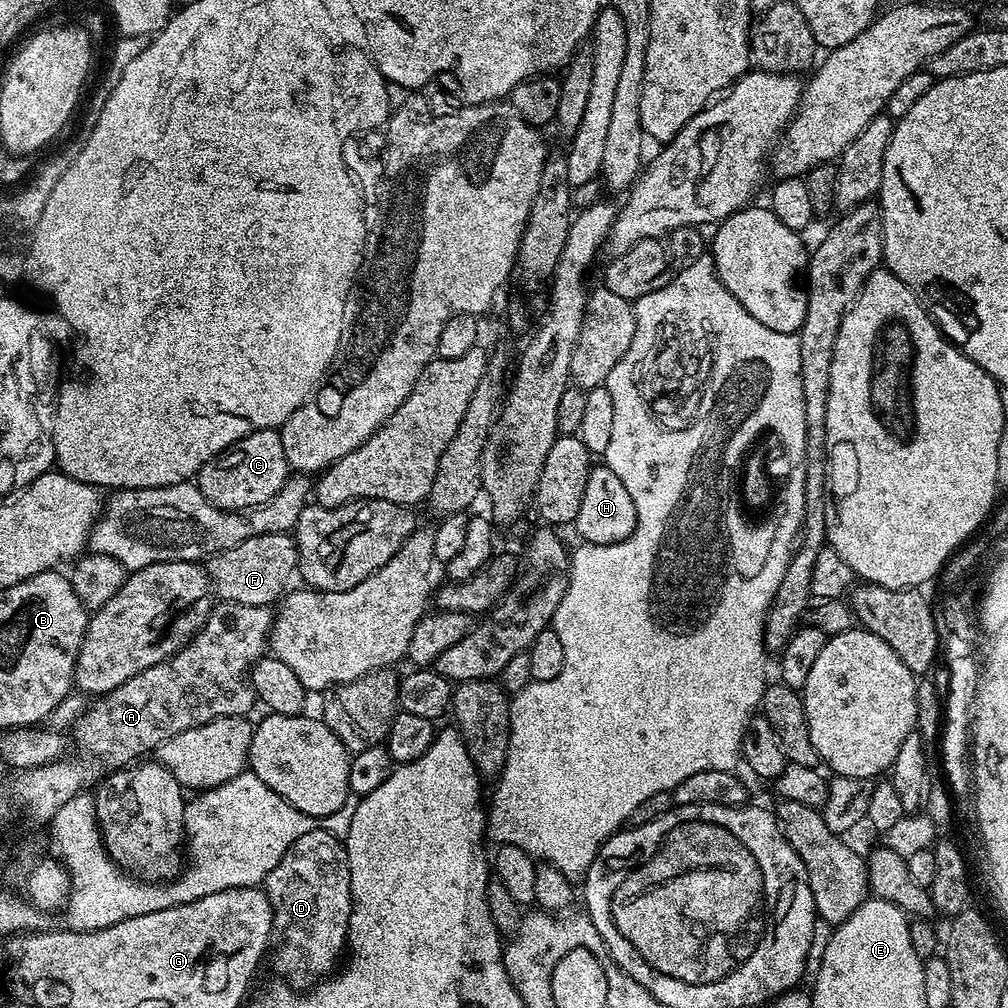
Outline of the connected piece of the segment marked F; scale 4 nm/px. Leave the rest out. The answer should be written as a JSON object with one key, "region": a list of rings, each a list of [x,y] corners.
{"region":[[[289,533],[255,535],[246,542],[231,547],[230,550],[220,552],[218,555],[209,557],[206,562],[206,571],[212,583],[215,595],[225,603],[269,607],[277,603],[289,587],[288,580],[294,576],[299,560],[295,539]]]}

